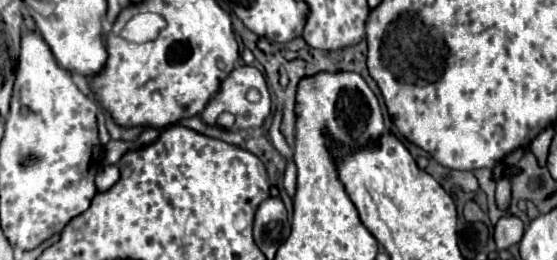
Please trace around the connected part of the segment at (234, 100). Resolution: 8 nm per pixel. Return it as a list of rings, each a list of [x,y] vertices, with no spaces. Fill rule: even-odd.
[[[242,65],[238,69],[234,69],[220,85],[218,93],[208,101],[204,113],[202,113],[202,119],[204,123],[208,125],[216,125],[216,119],[220,113],[232,113],[236,117],[236,123],[234,123],[234,129],[250,129],[250,127],[262,127],[262,123],[266,121],[266,117],[270,115],[270,93],[268,93],[268,87],[266,87],[266,79],[264,75],[256,69],[256,67],[250,67],[250,65]],[[248,89],[258,89],[260,91],[260,101],[258,103],[250,103],[246,99],[246,93]]]

